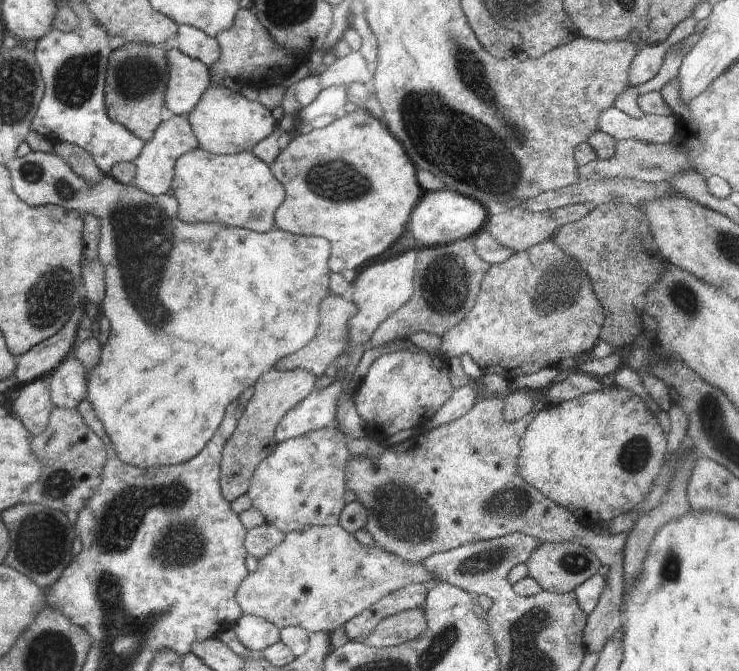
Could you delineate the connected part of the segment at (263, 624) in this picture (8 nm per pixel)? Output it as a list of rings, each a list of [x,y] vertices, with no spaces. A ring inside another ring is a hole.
[[[241,615],[235,622],[233,629],[238,640],[248,650],[263,651],[280,640],[279,628],[263,618],[252,615]]]

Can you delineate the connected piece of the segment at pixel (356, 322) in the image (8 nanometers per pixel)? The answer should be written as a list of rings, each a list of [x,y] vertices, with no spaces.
[[[418,248],[404,252],[396,256],[396,258],[374,262],[370,266],[366,266],[352,282],[354,293],[351,296],[351,300],[355,302],[357,311],[348,323],[349,348],[344,353],[347,354],[356,344],[363,343],[365,345],[374,330],[380,326],[380,323],[388,319],[391,314],[394,314],[410,300],[413,295],[413,276],[417,252]]]

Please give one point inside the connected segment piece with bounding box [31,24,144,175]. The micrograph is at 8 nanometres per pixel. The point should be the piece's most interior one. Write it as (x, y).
(73, 64)

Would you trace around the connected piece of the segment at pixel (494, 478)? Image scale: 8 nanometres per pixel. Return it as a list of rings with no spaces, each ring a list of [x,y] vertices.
[[[482,395],[478,398],[478,402],[464,416],[462,416],[462,418],[428,432],[417,432],[414,438],[410,437],[401,443],[397,443],[395,446],[388,443],[387,450],[377,464],[373,464],[368,457],[352,455],[345,468],[346,488],[347,490],[353,491],[354,494],[356,494],[356,501],[361,502],[366,507],[367,521],[365,524],[365,529],[373,536],[375,544],[380,549],[395,554],[409,563],[418,563],[434,553],[449,551],[455,549],[456,547],[461,547],[462,545],[472,544],[476,541],[497,539],[498,537],[503,537],[504,535],[509,535],[514,532],[530,535],[537,538],[541,543],[546,541],[551,543],[570,541],[584,545],[588,548],[588,550],[590,550],[590,552],[592,552],[592,554],[594,554],[594,556],[598,557],[598,560],[601,562],[602,566],[608,566],[608,573],[605,577],[606,588],[602,591],[594,610],[592,610],[592,612],[587,616],[587,622],[585,624],[582,637],[586,654],[592,653],[593,655],[598,655],[606,643],[621,635],[623,596],[626,591],[625,584],[623,583],[623,554],[625,544],[627,543],[626,539],[628,534],[596,534],[593,529],[585,527],[582,523],[580,523],[567,508],[564,508],[563,506],[556,504],[553,500],[550,500],[548,497],[545,497],[539,490],[536,490],[536,488],[534,488],[531,484],[528,484],[526,480],[520,476],[517,463],[517,458],[521,449],[519,442],[525,433],[526,427],[532,422],[532,419],[535,417],[537,412],[532,410],[526,416],[523,416],[517,421],[508,422],[504,420],[502,414],[504,403],[504,399],[494,397],[492,395]]]

